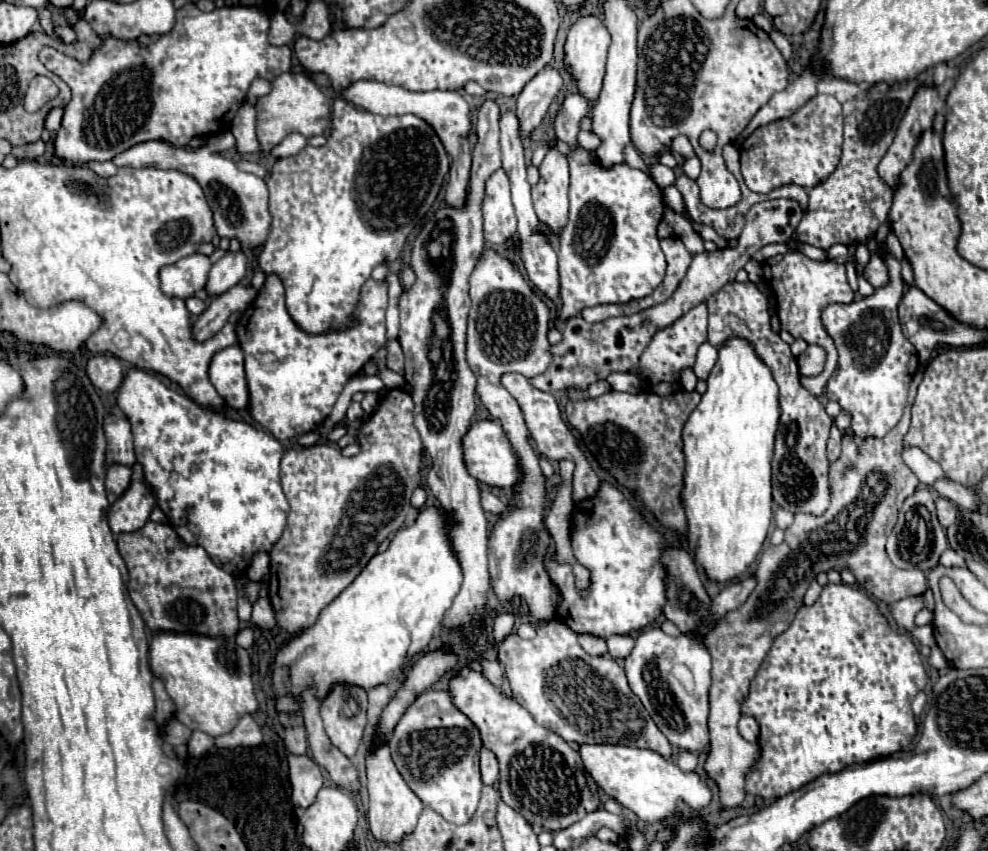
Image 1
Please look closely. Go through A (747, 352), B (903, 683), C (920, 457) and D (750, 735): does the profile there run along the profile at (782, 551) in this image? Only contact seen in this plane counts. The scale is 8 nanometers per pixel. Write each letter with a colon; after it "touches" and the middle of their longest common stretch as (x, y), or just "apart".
A: touches (759, 555)
B: touches (765, 657)
C: touches (907, 466)
D: touches (741, 735)

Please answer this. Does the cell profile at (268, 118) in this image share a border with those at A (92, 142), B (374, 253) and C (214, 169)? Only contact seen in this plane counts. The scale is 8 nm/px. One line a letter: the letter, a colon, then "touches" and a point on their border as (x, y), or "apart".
A: touches (280, 74)
B: touches (330, 114)
C: apart

